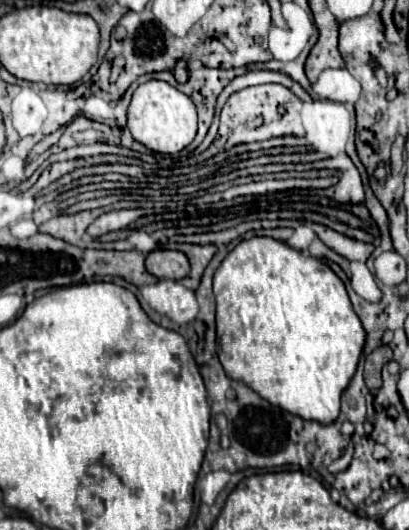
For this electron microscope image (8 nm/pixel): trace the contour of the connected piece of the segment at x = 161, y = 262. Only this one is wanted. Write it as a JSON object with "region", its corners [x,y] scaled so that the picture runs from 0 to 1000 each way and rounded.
{"region":[[[413,470],[369,474],[355,489],[355,504],[384,526],[433,526],[438,530],[462,519],[462,489],[443,474],[413,474]]]}

